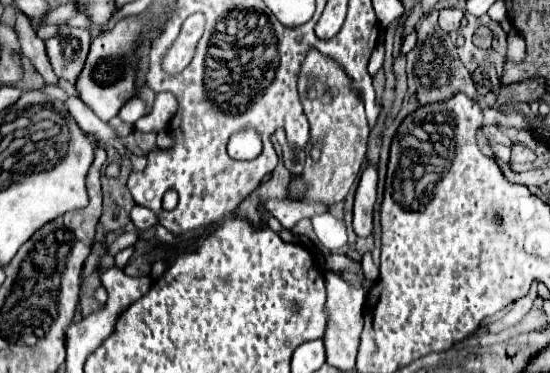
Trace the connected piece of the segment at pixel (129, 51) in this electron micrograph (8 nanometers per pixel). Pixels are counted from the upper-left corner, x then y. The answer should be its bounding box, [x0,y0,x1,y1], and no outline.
[75,16,153,122]

